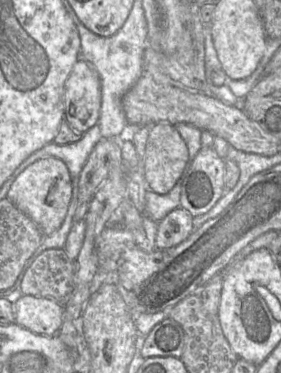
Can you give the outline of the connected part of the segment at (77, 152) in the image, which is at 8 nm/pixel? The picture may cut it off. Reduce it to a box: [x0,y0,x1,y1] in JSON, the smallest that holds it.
[19,123,102,197]

